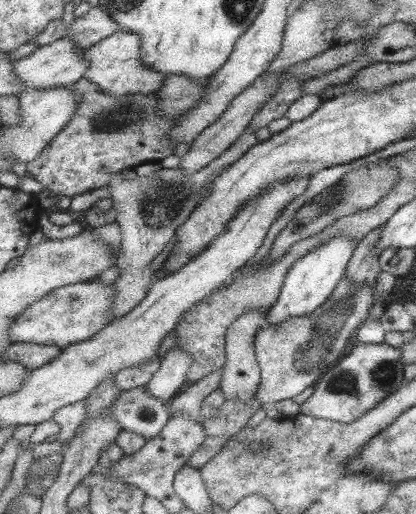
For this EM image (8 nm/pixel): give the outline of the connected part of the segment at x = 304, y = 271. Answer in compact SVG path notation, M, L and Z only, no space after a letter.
M338 236L330 242L314 248L302 260L298 260L290 270L288 278L282 288L282 294L276 306L270 311L271 325L284 324L298 316L311 316L318 308L324 306L336 292L349 271L349 264L358 250L358 242L352 236Z

